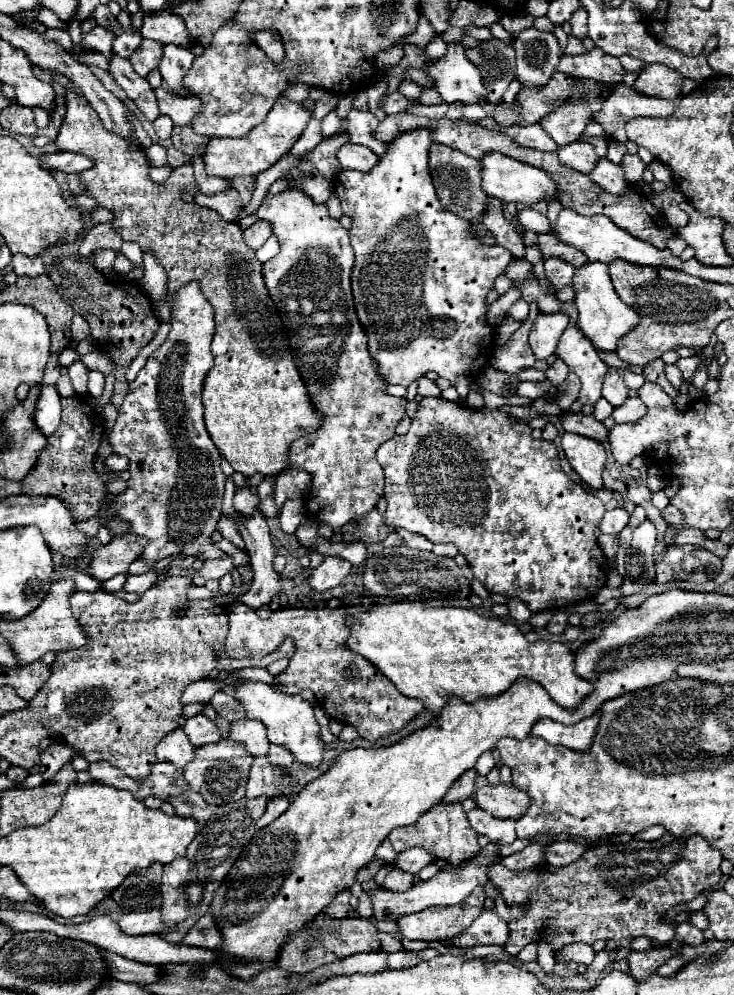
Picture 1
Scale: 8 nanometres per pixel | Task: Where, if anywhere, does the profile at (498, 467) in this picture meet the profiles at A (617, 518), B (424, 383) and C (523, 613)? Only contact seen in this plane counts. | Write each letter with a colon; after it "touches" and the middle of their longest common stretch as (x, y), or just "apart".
A: touches (601, 519)
B: touches (431, 396)
C: touches (522, 601)

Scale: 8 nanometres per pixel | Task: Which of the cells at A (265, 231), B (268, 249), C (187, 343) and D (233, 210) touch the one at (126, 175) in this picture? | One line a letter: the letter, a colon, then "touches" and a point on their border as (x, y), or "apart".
A: touches (246, 242)
B: touches (258, 259)
C: touches (210, 344)
D: touches (215, 211)

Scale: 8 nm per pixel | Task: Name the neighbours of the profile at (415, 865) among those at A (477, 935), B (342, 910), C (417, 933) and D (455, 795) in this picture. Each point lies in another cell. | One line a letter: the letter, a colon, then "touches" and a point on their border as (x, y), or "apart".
A: apart
B: apart
C: apart
D: apart

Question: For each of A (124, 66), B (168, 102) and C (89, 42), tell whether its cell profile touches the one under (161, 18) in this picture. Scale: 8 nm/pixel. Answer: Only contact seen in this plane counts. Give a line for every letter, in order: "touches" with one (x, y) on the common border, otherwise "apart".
A: apart
B: apart
C: apart

